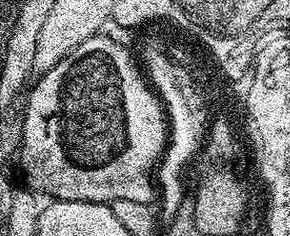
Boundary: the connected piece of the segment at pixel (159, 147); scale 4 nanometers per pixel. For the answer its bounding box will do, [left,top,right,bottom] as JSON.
[19,34,167,204]

